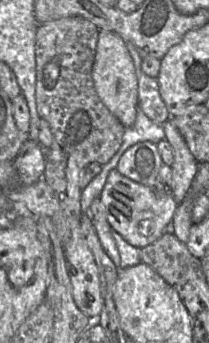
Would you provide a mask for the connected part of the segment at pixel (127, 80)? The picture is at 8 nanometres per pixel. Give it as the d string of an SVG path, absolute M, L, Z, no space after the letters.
M99 30L91 76L94 89L106 108L125 128L132 126L138 110L137 77L126 44L118 34Z

